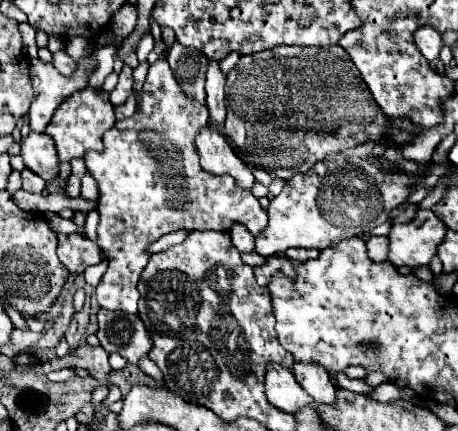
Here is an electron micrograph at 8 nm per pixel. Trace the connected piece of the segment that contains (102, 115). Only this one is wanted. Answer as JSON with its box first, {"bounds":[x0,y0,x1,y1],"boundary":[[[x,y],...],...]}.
{"bounds":[47,33,117,161],"boundary":[[[113,33],[107,35],[107,43],[97,47],[91,57],[97,59],[97,67],[93,75],[89,77],[89,83],[85,89],[79,89],[79,93],[73,93],[59,105],[55,111],[51,123],[47,125],[47,135],[55,141],[59,161],[71,161],[73,157],[83,157],[85,151],[95,149],[103,151],[103,133],[109,131],[115,125],[115,107],[109,101],[109,93],[103,89],[103,81],[109,73],[113,73],[113,61],[115,61],[115,45],[117,37]]]}

